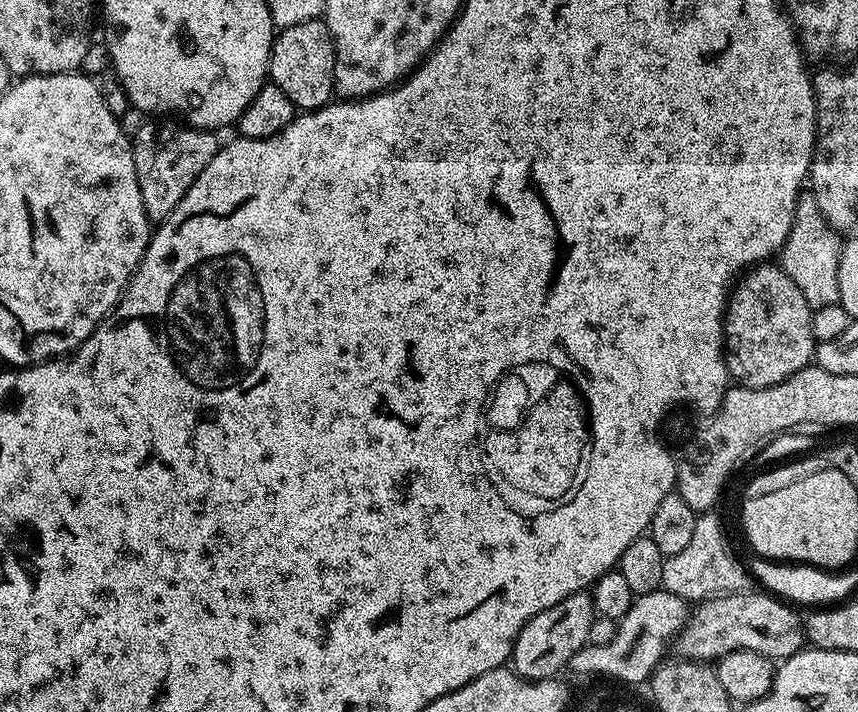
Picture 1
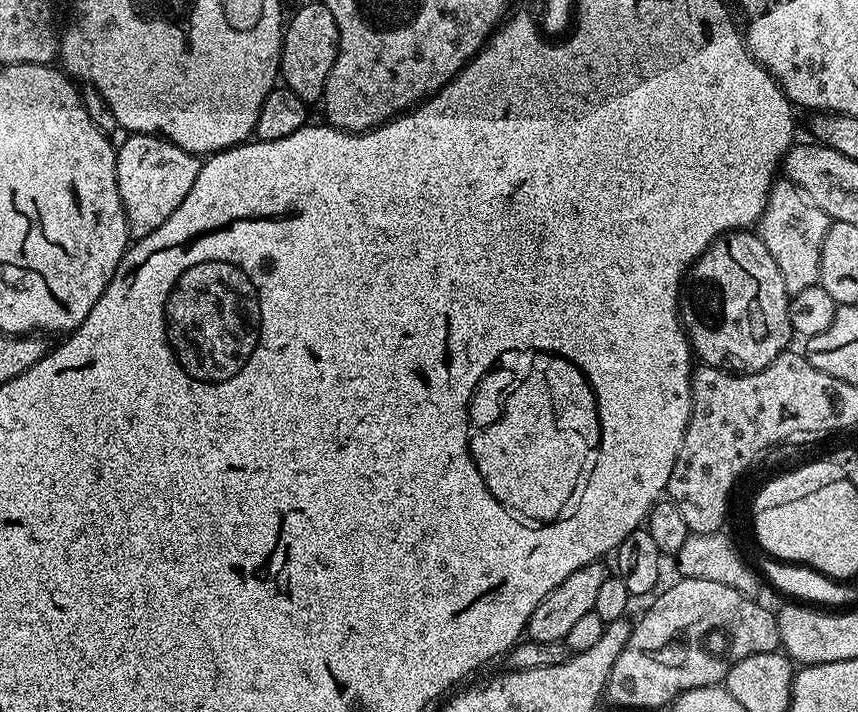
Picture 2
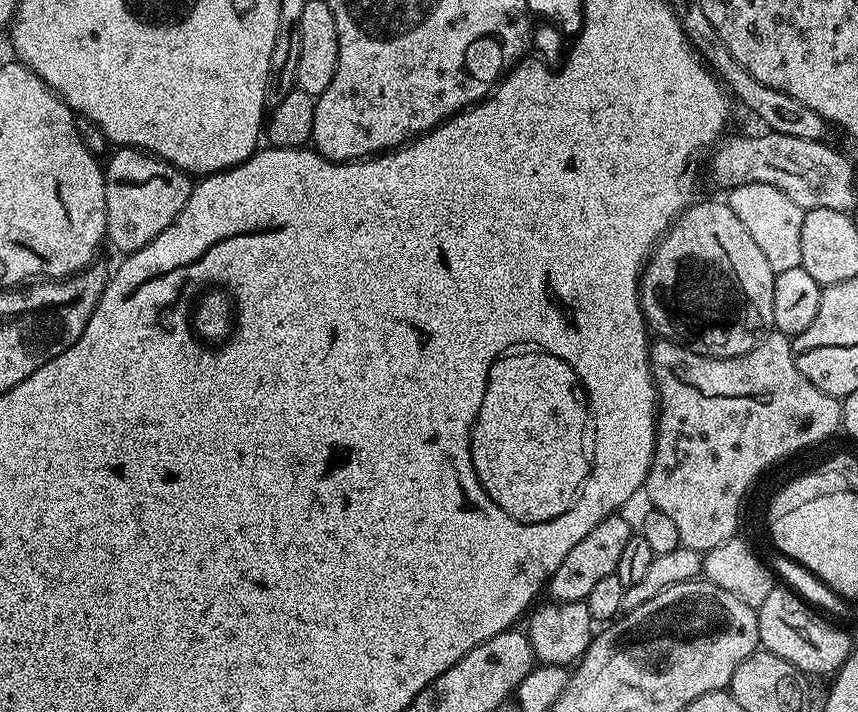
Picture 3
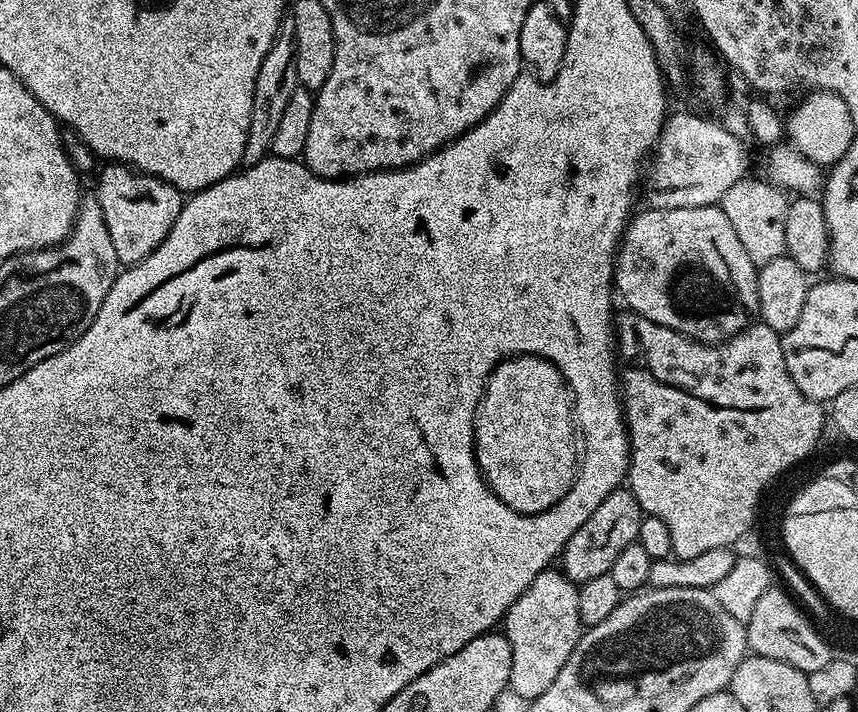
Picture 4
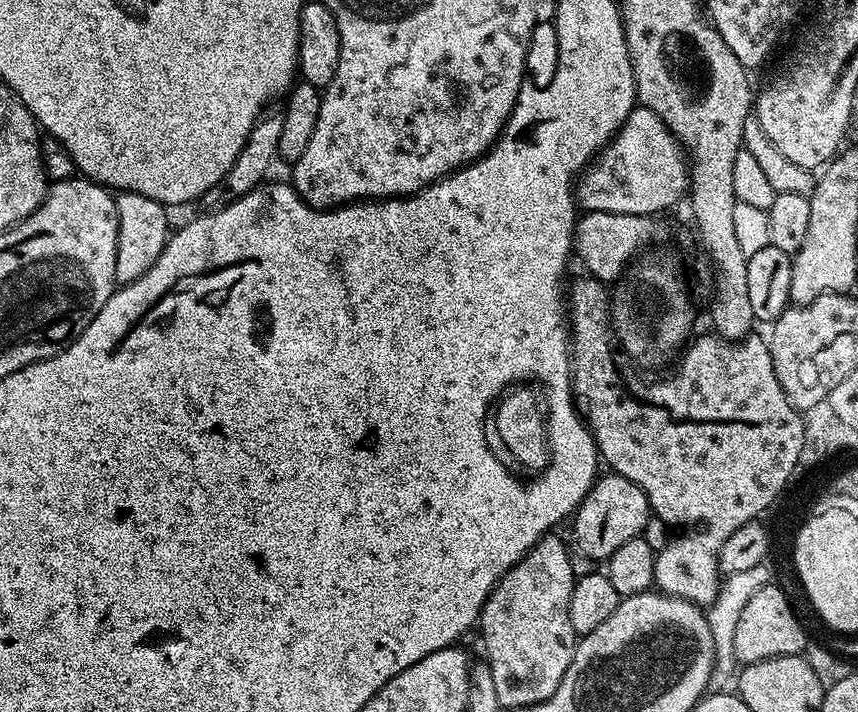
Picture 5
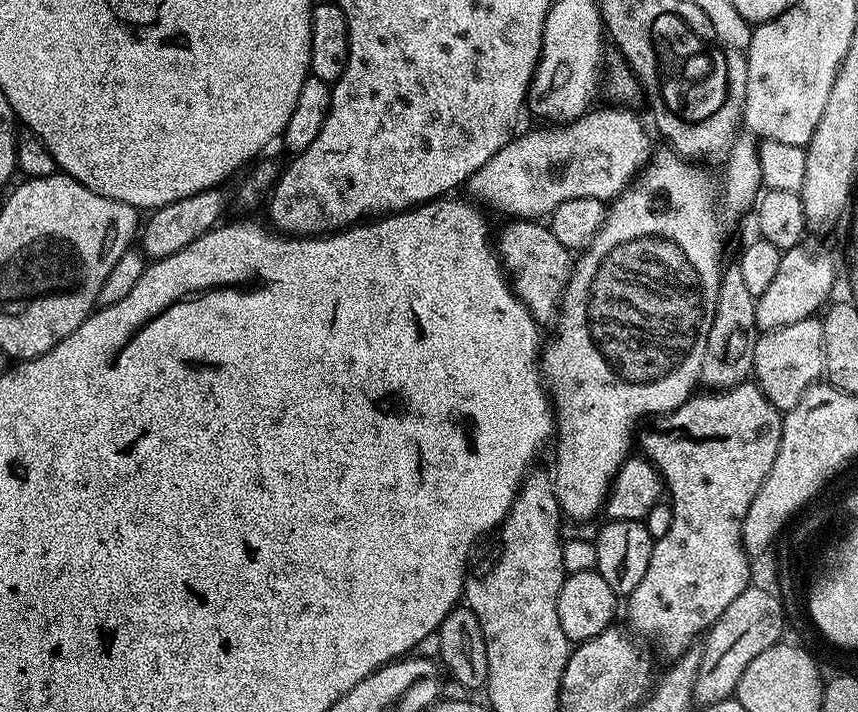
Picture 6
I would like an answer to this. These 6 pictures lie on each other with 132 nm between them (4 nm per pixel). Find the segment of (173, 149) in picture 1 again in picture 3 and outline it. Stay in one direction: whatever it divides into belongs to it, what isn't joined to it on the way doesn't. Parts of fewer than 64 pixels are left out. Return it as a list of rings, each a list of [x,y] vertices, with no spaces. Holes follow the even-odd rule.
[[[138,148],[115,149],[116,153],[109,158],[104,168],[104,194],[106,196],[106,237],[107,243],[113,244],[120,254],[131,254],[142,250],[166,226],[178,218],[186,206],[194,184],[189,173],[173,164],[167,164]]]

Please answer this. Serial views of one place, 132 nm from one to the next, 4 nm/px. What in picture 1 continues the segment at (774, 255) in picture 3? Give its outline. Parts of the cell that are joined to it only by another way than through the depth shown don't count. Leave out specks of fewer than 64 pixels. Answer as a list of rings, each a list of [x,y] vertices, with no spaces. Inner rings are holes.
[[[810,194],[801,195],[796,203],[794,222],[784,247],[778,253],[778,266],[802,290],[802,298],[813,310],[840,303],[838,294],[838,262],[840,261],[841,237],[822,218],[818,202]]]

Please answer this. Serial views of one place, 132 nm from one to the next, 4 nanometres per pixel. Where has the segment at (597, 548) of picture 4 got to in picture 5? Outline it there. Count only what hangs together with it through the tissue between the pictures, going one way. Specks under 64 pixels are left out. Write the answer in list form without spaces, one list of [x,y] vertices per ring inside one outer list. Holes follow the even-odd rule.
[[[619,474],[601,475],[589,488],[584,500],[574,513],[576,520],[576,540],[580,548],[592,560],[607,561],[609,556],[630,538],[643,533],[650,518],[648,495],[644,489],[630,478]]]

